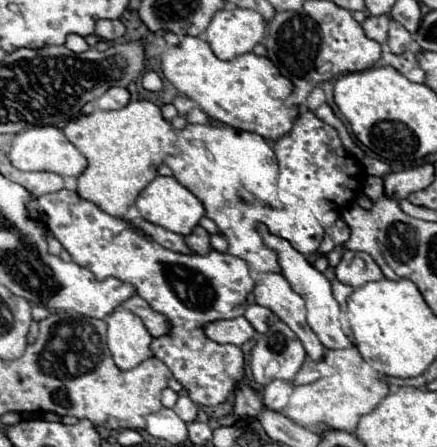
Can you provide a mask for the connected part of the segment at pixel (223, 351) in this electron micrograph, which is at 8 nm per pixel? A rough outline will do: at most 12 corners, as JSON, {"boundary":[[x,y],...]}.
{"boundary":[[72,190],[36,198],[96,280],[170,322],[152,354],[194,404],[222,404],[244,352],[204,334],[242,316],[242,258],[172,252]]}

